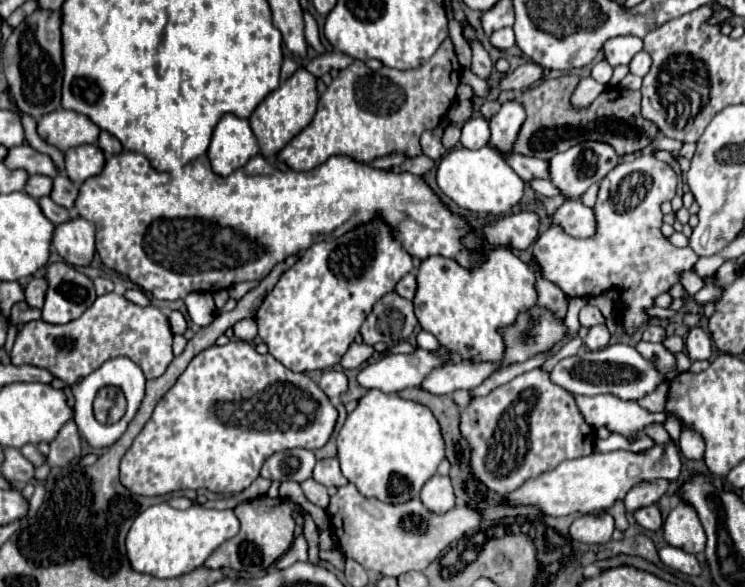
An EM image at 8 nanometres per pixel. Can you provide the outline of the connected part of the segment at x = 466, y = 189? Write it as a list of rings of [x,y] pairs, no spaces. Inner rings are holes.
[[[484,146],[480,150],[468,148],[454,148],[446,156],[442,156],[436,174],[440,190],[454,200],[460,208],[486,214],[486,216],[506,216],[524,196],[524,182],[522,178],[490,148]]]

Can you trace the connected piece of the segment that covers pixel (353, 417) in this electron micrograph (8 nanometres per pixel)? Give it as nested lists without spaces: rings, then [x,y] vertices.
[[[368,390],[358,400],[358,406],[344,422],[336,444],[342,474],[356,484],[360,494],[394,504],[416,498],[444,458],[444,440],[432,410],[424,404],[380,390]]]

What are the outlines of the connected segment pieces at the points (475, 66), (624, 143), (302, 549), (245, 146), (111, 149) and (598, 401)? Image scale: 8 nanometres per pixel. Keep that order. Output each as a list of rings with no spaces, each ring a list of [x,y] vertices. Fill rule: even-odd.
[[[476,40],[476,42],[468,42],[470,44],[470,48],[472,48],[472,72],[476,74],[476,76],[480,76],[480,78],[486,78],[488,74],[490,74],[490,70],[492,70],[492,60],[490,60],[490,56],[488,56],[488,52],[486,52],[486,48],[480,44],[480,40]]]
[[[560,76],[552,80],[542,80],[538,86],[524,90],[516,100],[526,108],[526,122],[514,142],[514,152],[524,156],[534,156],[548,160],[556,152],[564,152],[574,144],[584,140],[600,140],[614,146],[614,150],[624,156],[642,150],[658,134],[658,128],[644,120],[640,114],[640,90],[608,88],[604,90],[590,108],[572,110],[570,94],[578,84],[578,76]]]
[[[298,536],[298,538],[292,542],[290,550],[288,550],[284,556],[278,558],[276,566],[278,566],[278,568],[288,568],[288,566],[292,566],[294,562],[306,562],[306,560],[308,560],[308,542],[304,542],[304,536]]]
[[[234,114],[222,116],[208,148],[212,170],[220,176],[228,176],[256,154],[258,142],[254,132],[250,130],[248,120]]]
[[[100,132],[100,136],[98,136],[98,142],[96,142],[100,148],[102,148],[102,152],[106,154],[106,156],[112,156],[112,154],[118,154],[118,152],[122,152],[122,144],[120,144],[120,140],[118,138],[114,138],[112,134],[108,134],[108,132]]]
[[[574,396],[578,410],[592,428],[608,426],[612,432],[620,432],[626,438],[638,436],[644,426],[652,422],[664,422],[664,412],[650,414],[640,408],[638,402],[624,402],[616,396]]]

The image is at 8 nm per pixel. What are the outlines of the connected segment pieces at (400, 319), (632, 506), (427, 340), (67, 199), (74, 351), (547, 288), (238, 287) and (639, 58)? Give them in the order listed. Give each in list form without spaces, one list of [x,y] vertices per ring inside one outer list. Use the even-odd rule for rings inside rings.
[[[390,292],[376,302],[372,314],[366,318],[366,324],[362,324],[360,334],[364,338],[364,344],[372,346],[376,342],[384,342],[388,346],[394,346],[408,340],[416,324],[418,320],[414,316],[412,302],[398,296],[396,292]]]
[[[656,478],[656,482],[638,482],[632,490],[628,490],[624,504],[628,512],[634,512],[640,506],[654,504],[666,490],[670,482],[664,482],[664,478]]]
[[[420,330],[420,334],[418,334],[418,346],[424,348],[424,350],[434,350],[434,348],[438,348],[438,340],[432,334],[428,334],[426,330]]]
[[[64,172],[56,174],[56,176],[54,176],[54,188],[52,188],[50,198],[52,198],[56,204],[60,204],[60,206],[64,206],[64,208],[70,210],[70,208],[74,206],[76,196],[78,196],[78,188],[70,182],[70,178],[68,178]]]
[[[114,292],[98,296],[94,304],[76,320],[68,324],[48,324],[44,320],[28,322],[16,336],[10,352],[12,364],[32,364],[48,370],[64,384],[72,386],[78,378],[88,376],[106,360],[128,356],[134,360],[146,378],[158,378],[172,362],[172,330],[166,312],[156,306],[136,306],[134,302]],[[68,342],[68,346],[64,346]]]
[[[536,258],[530,260],[530,268],[532,268],[534,274],[536,274],[538,304],[542,304],[542,306],[554,310],[560,318],[564,318],[566,308],[568,308],[568,298],[566,298],[566,294],[564,294],[554,282],[548,282],[548,280],[540,274],[540,264],[536,262]]]
[[[240,282],[240,284],[234,284],[234,286],[230,286],[228,288],[228,294],[230,294],[230,298],[234,298],[234,300],[240,300],[250,288],[254,288],[256,286],[256,282]]]
[[[638,52],[634,58],[632,58],[632,62],[630,62],[630,72],[632,74],[636,74],[636,76],[646,76],[648,74],[648,70],[652,68],[652,58],[650,58],[650,54],[648,52]]]

